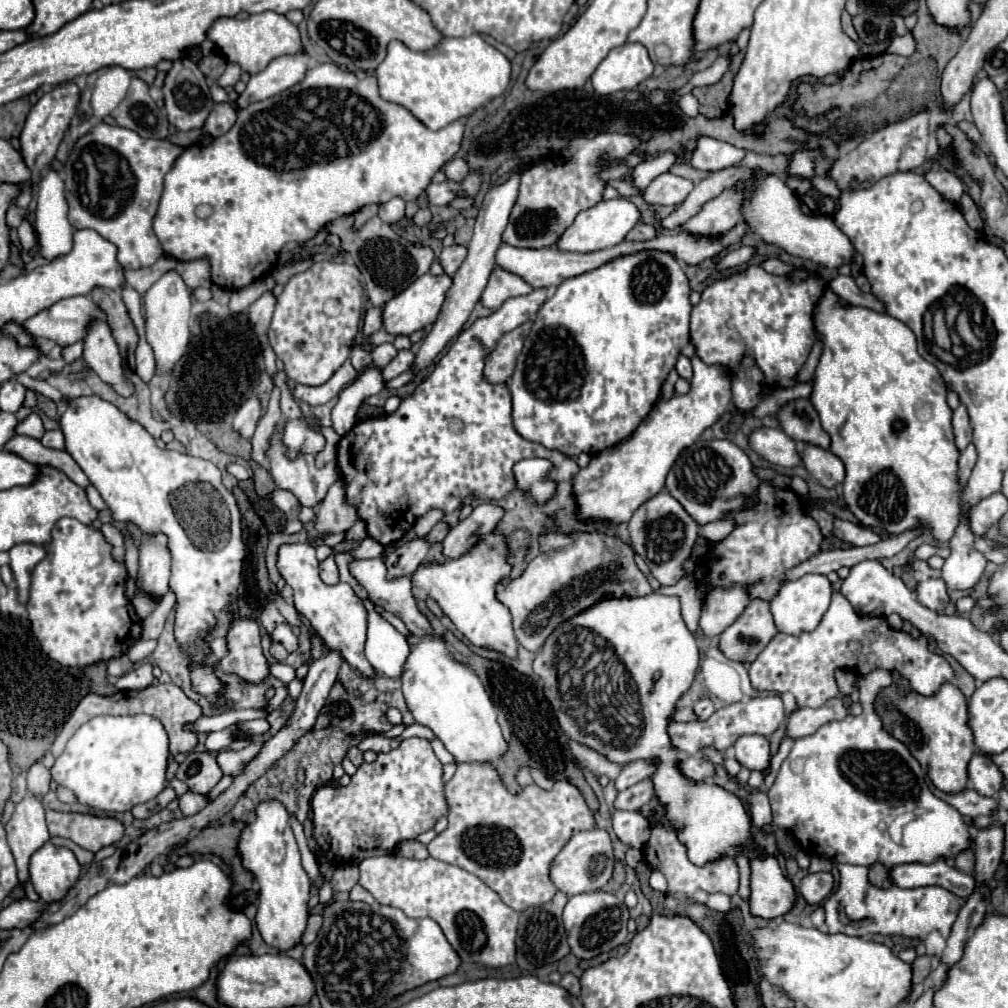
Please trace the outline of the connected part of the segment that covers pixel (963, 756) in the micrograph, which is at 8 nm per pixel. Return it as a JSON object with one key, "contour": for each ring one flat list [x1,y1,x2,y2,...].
{"contour":[[942,684,942,688,926,698,916,692,900,696,896,686,884,688,876,698,876,710,884,720,884,726,908,746,912,756,926,766,932,784,946,792,958,794,968,784,968,762,976,752,974,734,968,724,968,706,964,694,954,684]]}

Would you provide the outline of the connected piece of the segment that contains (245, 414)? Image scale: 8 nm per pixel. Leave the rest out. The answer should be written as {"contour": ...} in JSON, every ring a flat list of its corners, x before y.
{"contour":[[258,398,246,400,246,402,240,406,240,410,236,412,234,430,236,430,240,436,244,436,244,438,252,438,260,414,262,414,262,402,260,402]]}

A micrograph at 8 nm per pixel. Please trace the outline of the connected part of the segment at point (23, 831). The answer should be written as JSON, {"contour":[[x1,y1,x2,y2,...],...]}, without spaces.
{"contour":[[28,796,20,804,16,804,16,810,10,822,6,824,6,836,18,866,18,880,20,880,18,886,12,890,12,898,20,900,24,898,24,886,30,878,28,874,30,858,36,850,40,850,50,840,44,822,44,808,38,798]]}

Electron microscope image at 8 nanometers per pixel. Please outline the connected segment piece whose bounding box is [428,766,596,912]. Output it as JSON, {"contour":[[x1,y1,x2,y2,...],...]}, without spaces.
{"contour":[[458,766,454,778,444,786,444,800,448,806,448,828,428,844,430,856,476,874,502,898,506,906,514,908,516,912,522,912,528,906,550,902,554,898,558,888,550,880,552,860,574,834,596,828,596,820,586,806,586,800,570,782,558,780,550,792,544,792,540,786,532,784,518,794,510,794,498,780,494,766]]}

